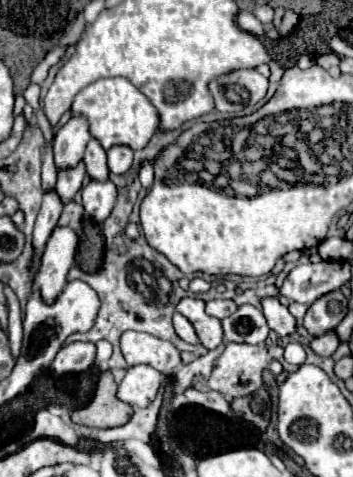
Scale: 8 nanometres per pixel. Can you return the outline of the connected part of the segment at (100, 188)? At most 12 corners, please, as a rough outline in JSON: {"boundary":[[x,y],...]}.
{"boundary":[[90,181],[82,187],[84,211],[102,223],[114,203],[116,185]]}

